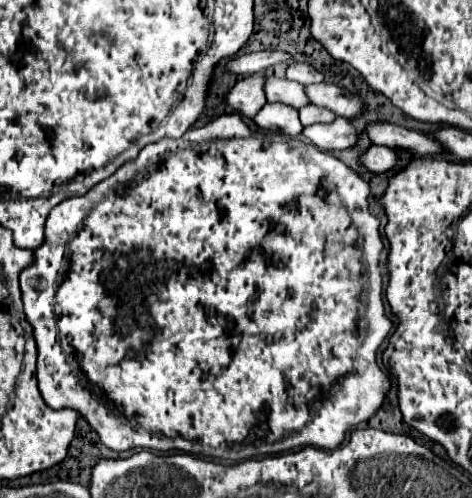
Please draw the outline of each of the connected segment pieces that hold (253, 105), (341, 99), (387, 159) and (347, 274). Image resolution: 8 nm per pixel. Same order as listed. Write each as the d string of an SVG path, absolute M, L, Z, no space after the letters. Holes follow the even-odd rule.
M249 75L239 79L223 97L223 101L233 107L237 113L245 117L253 117L263 105L263 77L261 75Z
M317 83L317 85L307 85L305 87L307 99L313 105L325 107L333 113L337 113L339 117L357 117L363 111L363 103L359 97L349 95L345 89L337 87L337 85L329 85L329 83Z
M371 145L367 151L363 151L359 161L371 173L385 173L385 171L389 171L397 163L397 155L389 147Z
M237 113L221 115L201 129L189 129L181 139L161 139L159 143L143 147L139 157L125 163L113 177L97 183L85 195L65 199L51 209L45 223L45 241L35 249L35 261L19 277L25 317L33 325L39 351L37 379L43 401L53 409L77 409L97 431L101 441L115 451L179 451L199 457L243 461L305 445L335 449L351 427L375 415L389 387L387 375L377 365L377 351L383 339L391 333L393 323L383 311L379 265L383 241L379 235L379 219L367 209L367 197L369 185L357 171L343 165L337 157L319 151L311 143L281 133L249 131ZM67 247L69 263L55 297L57 275Z

